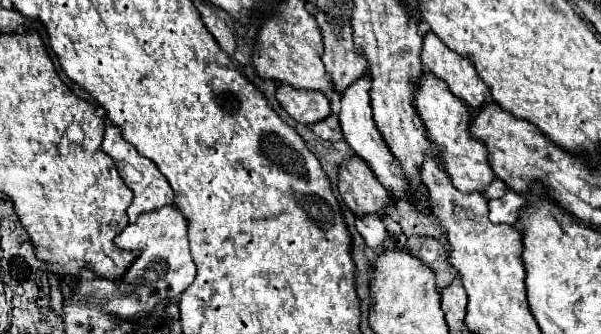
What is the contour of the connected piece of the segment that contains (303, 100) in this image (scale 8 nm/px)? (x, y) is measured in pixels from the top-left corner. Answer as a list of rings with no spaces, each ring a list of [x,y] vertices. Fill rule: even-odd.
[[[287,83],[277,85],[277,101],[291,119],[303,125],[313,125],[331,113],[329,99],[323,93],[295,89]]]

